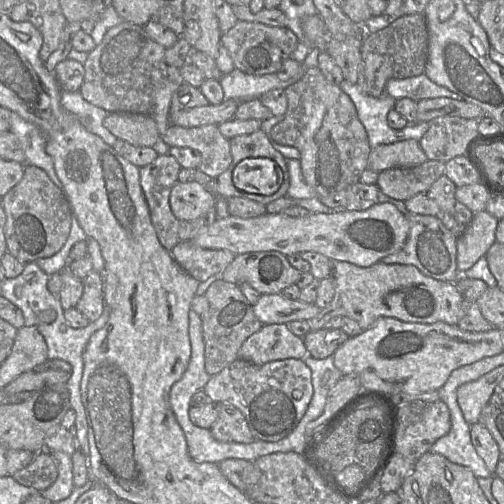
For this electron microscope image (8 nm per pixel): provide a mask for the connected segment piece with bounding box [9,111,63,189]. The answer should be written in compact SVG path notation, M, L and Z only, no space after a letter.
M11 111L10 130L18 138L25 154L25 163L43 169L60 189L63 185L58 178L52 157L46 152L46 135L33 123Z

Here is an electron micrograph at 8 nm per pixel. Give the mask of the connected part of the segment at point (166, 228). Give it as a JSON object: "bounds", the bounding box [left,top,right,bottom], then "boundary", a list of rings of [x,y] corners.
{"bounds":[140,153,181,252],"boundary":[[[169,153],[161,154],[150,164],[140,167],[140,185],[147,201],[150,219],[162,246],[171,252],[180,242],[180,221],[170,209],[172,187],[178,182],[181,165]]]}

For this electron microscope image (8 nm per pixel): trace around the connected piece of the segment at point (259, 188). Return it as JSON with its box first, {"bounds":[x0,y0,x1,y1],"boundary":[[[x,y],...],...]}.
{"bounds":[232,158,283,196],"boundary":[[[245,158],[234,168],[232,181],[240,191],[267,196],[279,189],[283,172],[279,165],[269,158]]]}

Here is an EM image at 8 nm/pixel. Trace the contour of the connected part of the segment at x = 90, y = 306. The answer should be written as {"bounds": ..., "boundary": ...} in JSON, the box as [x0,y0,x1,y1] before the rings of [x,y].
{"bounds":[75,270,105,322],"boundary":[[[91,270],[84,278],[83,284],[83,294],[75,307],[93,322],[99,319],[105,308],[102,275]]]}

